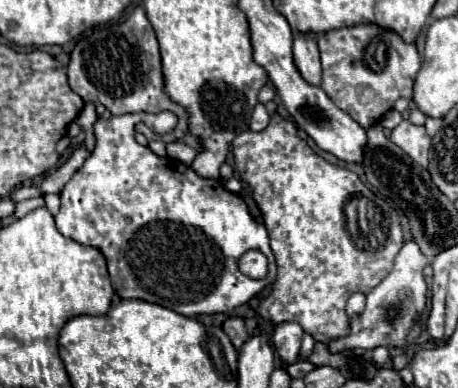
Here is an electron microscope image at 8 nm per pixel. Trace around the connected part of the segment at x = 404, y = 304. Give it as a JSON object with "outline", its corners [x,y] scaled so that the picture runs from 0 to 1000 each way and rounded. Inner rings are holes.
{"outline":[[[886,621],[873,652],[865,657],[856,698],[843,709],[843,719],[799,760],[799,796],[786,817],[764,822],[764,863],[738,879],[725,879],[716,894],[725,910],[738,910],[747,899],[817,899],[825,889],[838,894],[873,894],[886,884],[891,848],[908,832],[917,807],[930,791],[930,724],[921,709],[921,693],[939,683],[939,668],[917,652],[917,637],[908,621]]]}

